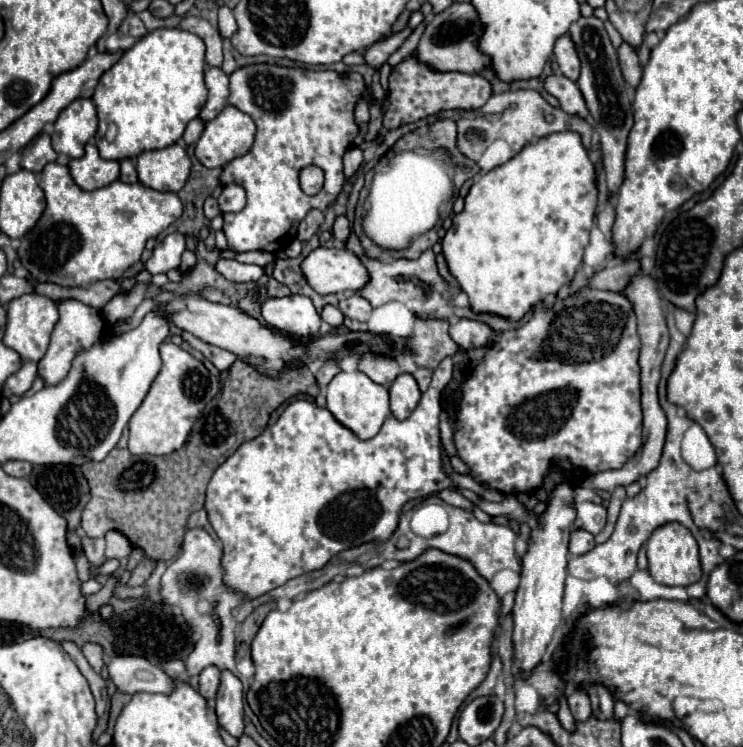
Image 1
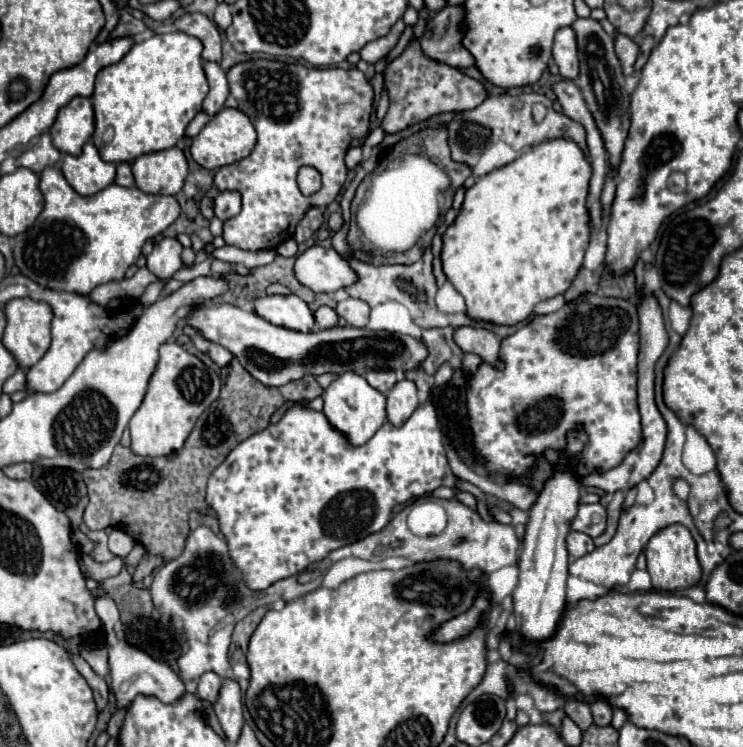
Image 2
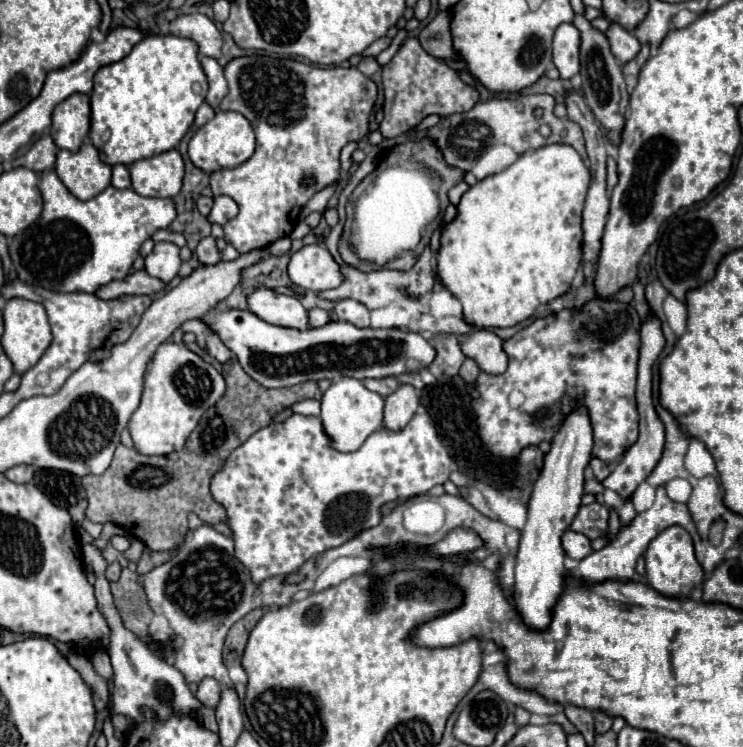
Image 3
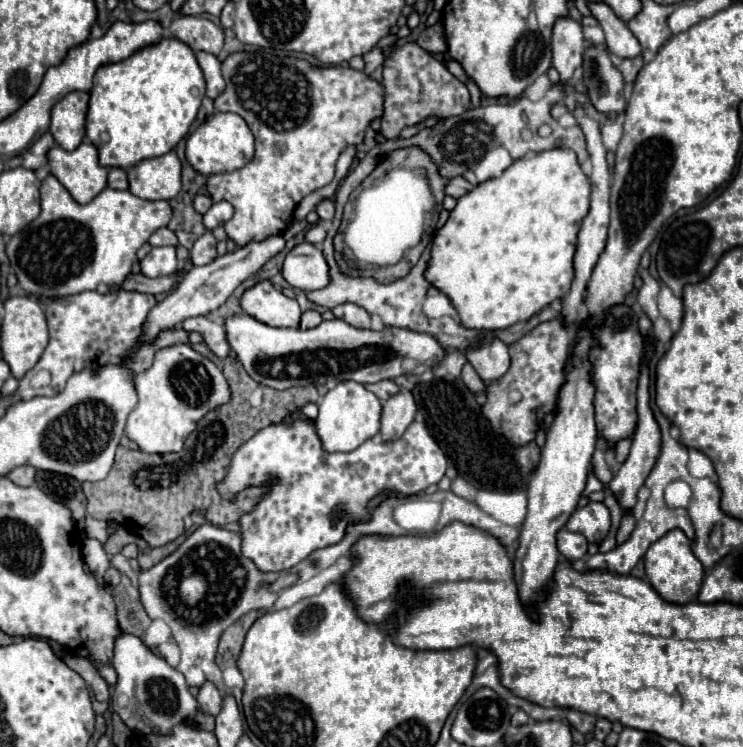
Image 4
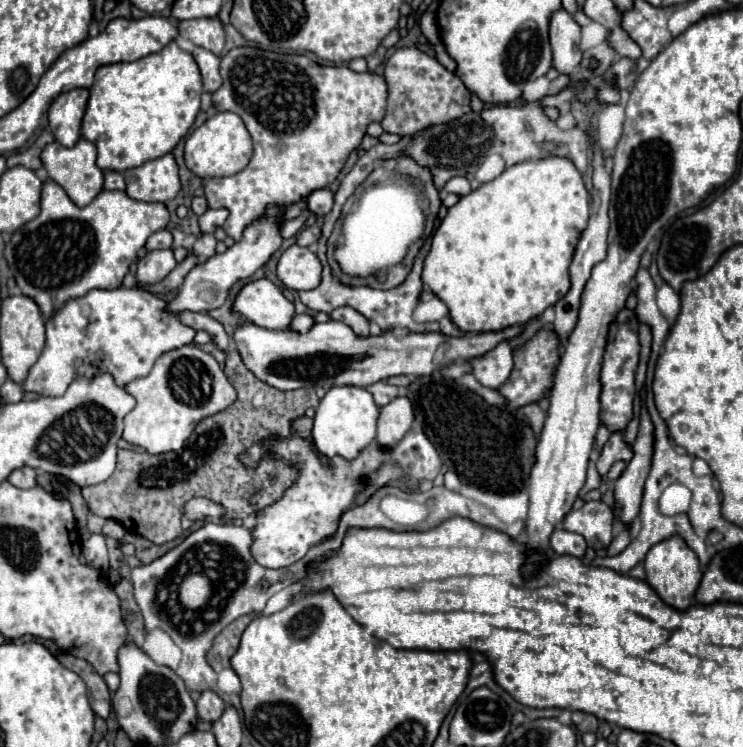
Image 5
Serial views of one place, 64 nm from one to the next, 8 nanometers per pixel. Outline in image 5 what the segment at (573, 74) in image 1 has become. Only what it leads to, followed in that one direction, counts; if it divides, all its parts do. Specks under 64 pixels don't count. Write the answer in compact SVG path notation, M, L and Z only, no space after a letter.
M556 10L550 18L550 44L554 54L554 68L560 74L570 76L574 68L580 64L580 26L574 18L564 10Z

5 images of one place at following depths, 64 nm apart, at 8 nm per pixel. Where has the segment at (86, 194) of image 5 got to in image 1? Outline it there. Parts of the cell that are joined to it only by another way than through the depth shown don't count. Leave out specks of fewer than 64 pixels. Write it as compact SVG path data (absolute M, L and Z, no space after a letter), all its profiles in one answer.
M92 142L86 144L82 158L68 160L68 170L76 186L80 186L86 192L112 184L114 180L118 180L118 174L120 174L118 162L102 160L98 154L98 148Z

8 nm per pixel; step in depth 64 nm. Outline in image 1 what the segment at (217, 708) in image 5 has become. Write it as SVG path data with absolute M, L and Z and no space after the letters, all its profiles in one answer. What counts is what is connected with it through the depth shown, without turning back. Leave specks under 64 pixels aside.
M216 666L204 668L202 674L200 674L200 688L198 688L198 692L206 700L212 700L212 698L216 698L218 688L220 688L220 670Z

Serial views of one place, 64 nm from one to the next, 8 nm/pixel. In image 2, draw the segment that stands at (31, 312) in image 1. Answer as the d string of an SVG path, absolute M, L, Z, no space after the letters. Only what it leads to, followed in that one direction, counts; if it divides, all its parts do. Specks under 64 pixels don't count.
M14 298L6 304L6 330L4 330L4 346L16 358L20 368L34 366L50 348L50 320L52 310L46 302L36 302L30 298Z

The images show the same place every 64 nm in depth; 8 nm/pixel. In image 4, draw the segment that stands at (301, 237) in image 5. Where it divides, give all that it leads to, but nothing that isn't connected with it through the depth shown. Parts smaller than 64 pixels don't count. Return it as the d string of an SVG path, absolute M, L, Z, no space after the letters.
M322 222L310 226L310 228L304 232L304 240L310 242L310 244L314 244L314 246L322 246L324 238L326 238L326 228L324 228Z

